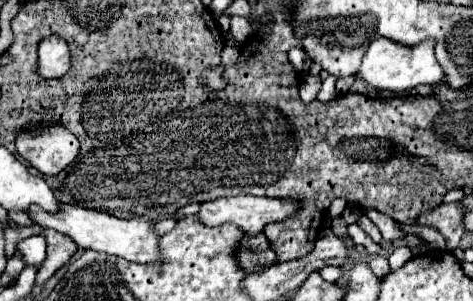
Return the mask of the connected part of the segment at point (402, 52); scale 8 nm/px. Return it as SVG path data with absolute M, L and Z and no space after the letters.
M377 38L367 48L367 52L363 56L363 66L357 76L363 78L373 88L389 90L395 94L407 94L419 84L439 84L443 80L445 72L441 70L441 64L435 58L433 40L425 40L415 46L403 46L389 38Z

